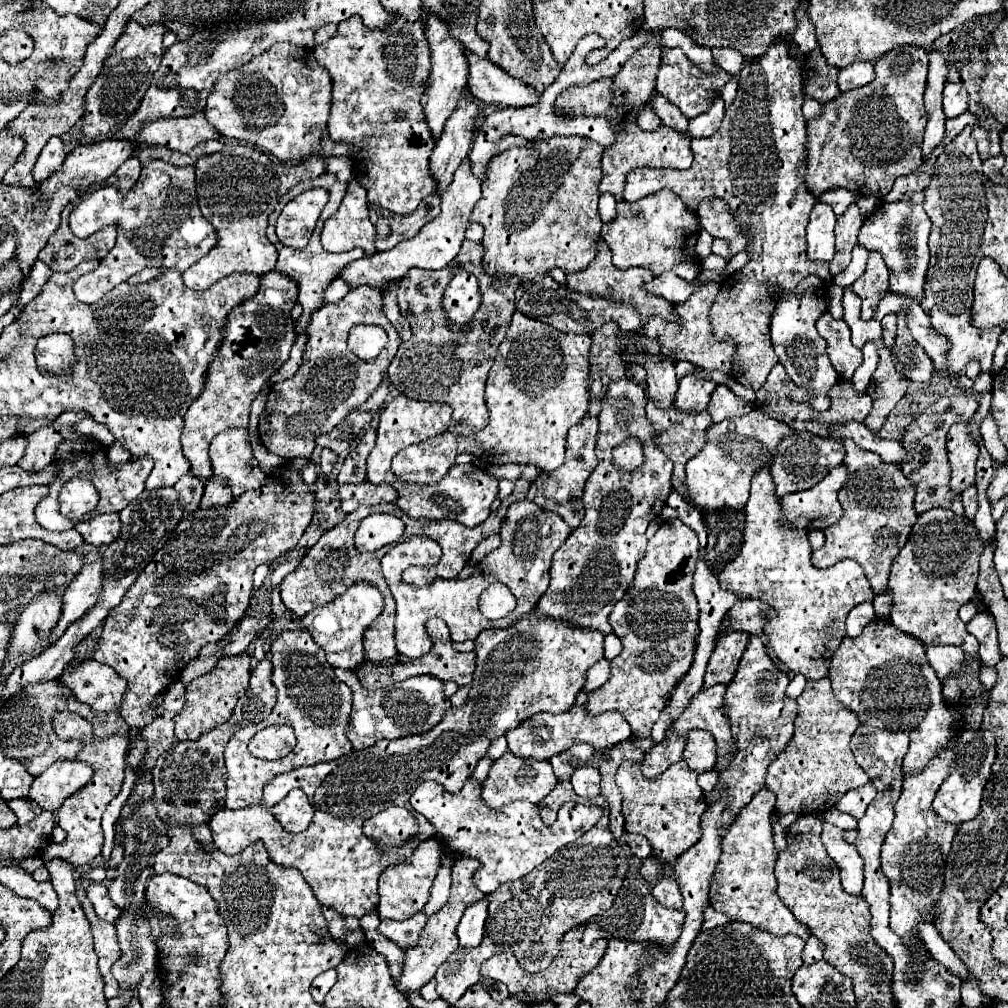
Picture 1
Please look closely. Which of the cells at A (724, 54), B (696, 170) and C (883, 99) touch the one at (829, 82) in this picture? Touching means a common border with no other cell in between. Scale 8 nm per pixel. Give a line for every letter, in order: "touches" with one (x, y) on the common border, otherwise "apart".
A: apart
B: touches (801, 78)
C: touches (832, 100)

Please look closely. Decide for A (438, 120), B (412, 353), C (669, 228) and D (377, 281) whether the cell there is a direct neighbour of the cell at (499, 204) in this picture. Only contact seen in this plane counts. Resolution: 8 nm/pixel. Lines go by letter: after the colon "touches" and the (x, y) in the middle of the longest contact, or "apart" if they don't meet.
A: apart
B: touches (493, 276)
C: touches (600, 231)
D: touches (475, 203)

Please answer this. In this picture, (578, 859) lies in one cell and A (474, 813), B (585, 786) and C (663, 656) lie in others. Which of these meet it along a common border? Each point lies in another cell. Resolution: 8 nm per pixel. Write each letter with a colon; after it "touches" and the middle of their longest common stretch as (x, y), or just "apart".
A: touches (536, 866)
B: touches (599, 782)
C: touches (640, 737)

